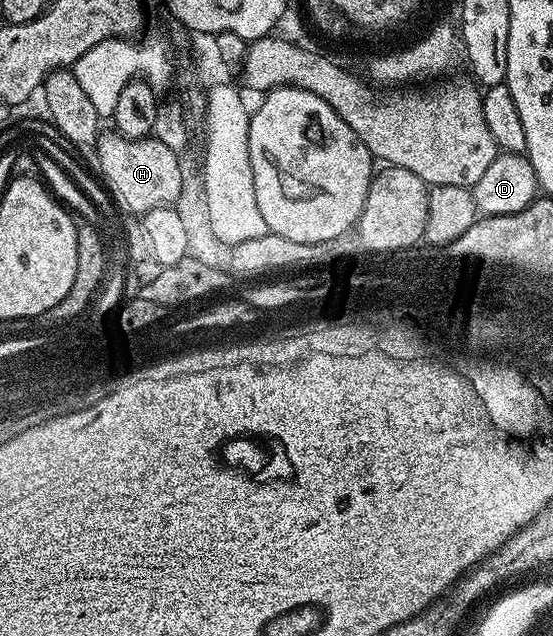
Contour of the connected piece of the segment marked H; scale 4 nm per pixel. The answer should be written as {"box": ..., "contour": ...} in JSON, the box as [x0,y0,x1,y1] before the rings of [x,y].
{"box":[95,129,185,217],"contour":[[[109,129],[98,135],[95,154],[97,154],[97,163],[101,166],[99,175],[108,192],[108,198],[113,203],[117,202],[123,210],[130,211],[134,217],[146,215],[156,207],[168,207],[178,202],[176,199],[180,197],[181,190],[185,187],[185,179],[181,176],[181,163],[177,160],[178,152],[168,147],[162,139],[156,137],[128,139],[118,134],[116,130]]]}

